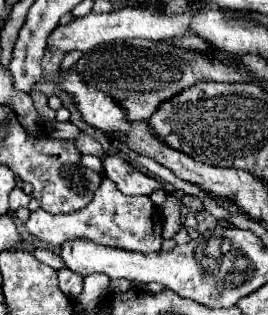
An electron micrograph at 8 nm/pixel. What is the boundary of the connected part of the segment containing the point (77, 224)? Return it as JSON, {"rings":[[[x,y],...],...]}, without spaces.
{"rings":[[[106,176],[86,208],[60,216],[48,214],[42,208],[38,208],[36,212],[30,212],[26,220],[26,228],[36,238],[58,248],[62,246],[62,242],[74,238],[88,238],[94,240],[96,244],[116,246],[122,250],[142,252],[142,254],[158,252],[162,246],[162,222],[152,200],[148,196],[124,196],[116,188],[116,184],[112,184],[112,180],[108,180]]]}

